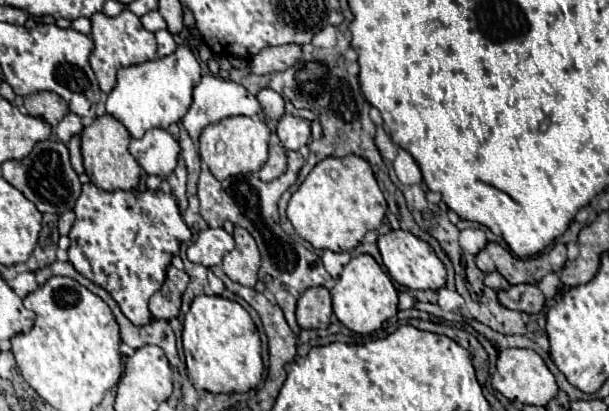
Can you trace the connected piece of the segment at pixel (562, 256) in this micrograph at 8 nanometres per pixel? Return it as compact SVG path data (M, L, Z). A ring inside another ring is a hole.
M488 242L484 250L476 254L476 266L482 272L498 270L510 284L540 282L548 272L558 272L566 264L566 246L562 242L554 244L550 254L540 254L534 258L518 258L498 242Z

